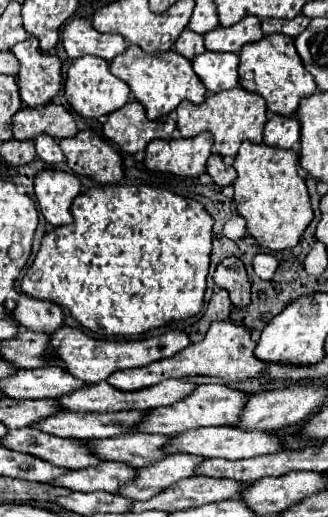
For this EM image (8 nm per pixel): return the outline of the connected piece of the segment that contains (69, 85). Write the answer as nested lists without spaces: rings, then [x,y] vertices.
[[[82,56],[74,60],[66,72],[64,96],[76,114],[84,118],[100,118],[100,116],[108,116],[114,110],[122,108],[130,100],[130,90],[124,82],[112,76],[106,60],[96,58],[96,56]]]

